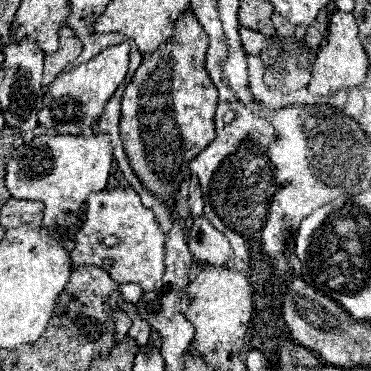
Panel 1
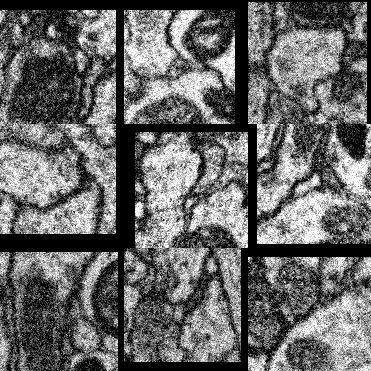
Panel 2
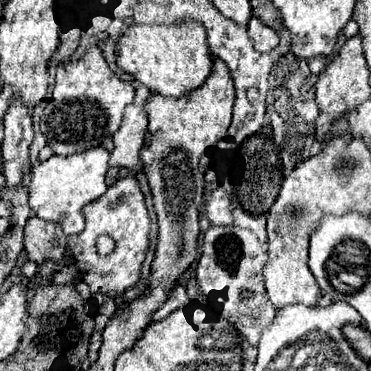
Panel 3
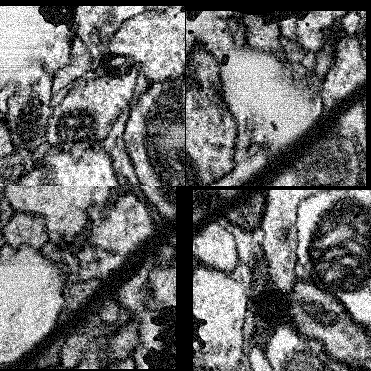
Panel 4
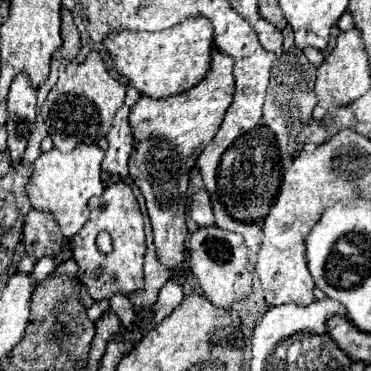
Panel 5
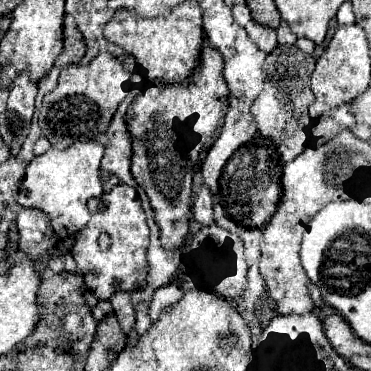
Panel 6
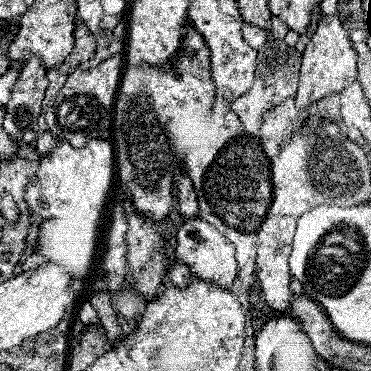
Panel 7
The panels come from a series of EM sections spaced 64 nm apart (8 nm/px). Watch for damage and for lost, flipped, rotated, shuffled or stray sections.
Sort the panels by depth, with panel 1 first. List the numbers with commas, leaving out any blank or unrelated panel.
1, 4, 7, 6, 5, 3, 2

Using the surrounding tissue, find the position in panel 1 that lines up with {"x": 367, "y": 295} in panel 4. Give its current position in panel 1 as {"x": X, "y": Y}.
{"x": 367, "y": 298}

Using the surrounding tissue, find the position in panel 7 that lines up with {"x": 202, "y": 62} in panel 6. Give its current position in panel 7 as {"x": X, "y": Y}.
{"x": 191, "y": 58}

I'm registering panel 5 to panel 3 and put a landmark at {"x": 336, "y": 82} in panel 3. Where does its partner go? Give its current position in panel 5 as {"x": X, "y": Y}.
{"x": 334, "y": 81}

